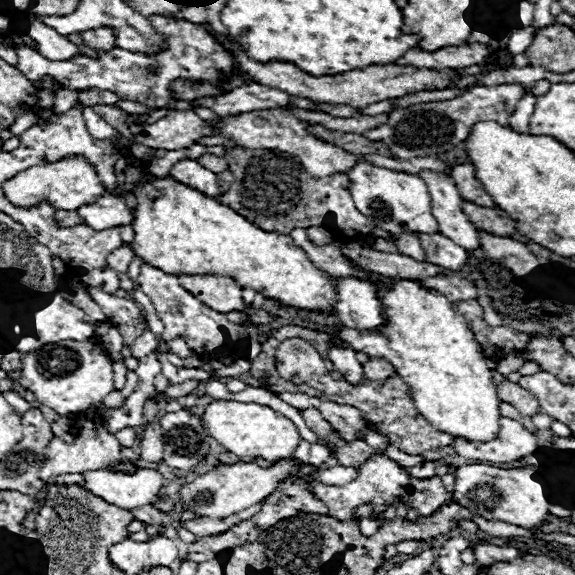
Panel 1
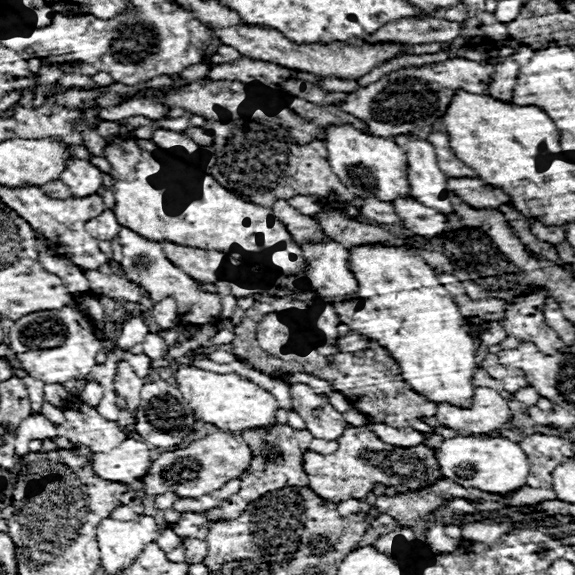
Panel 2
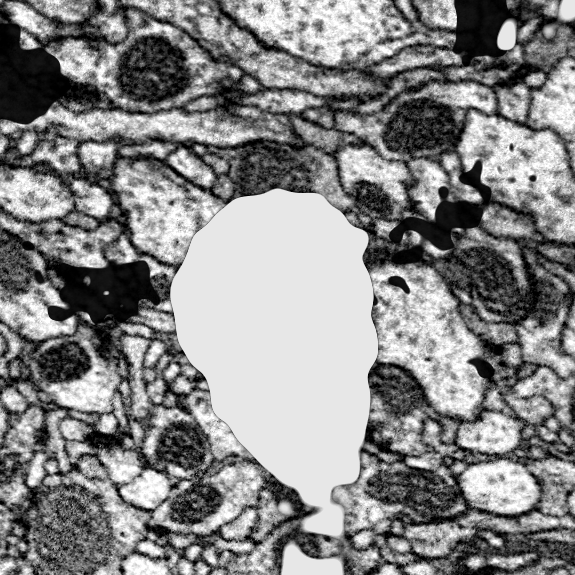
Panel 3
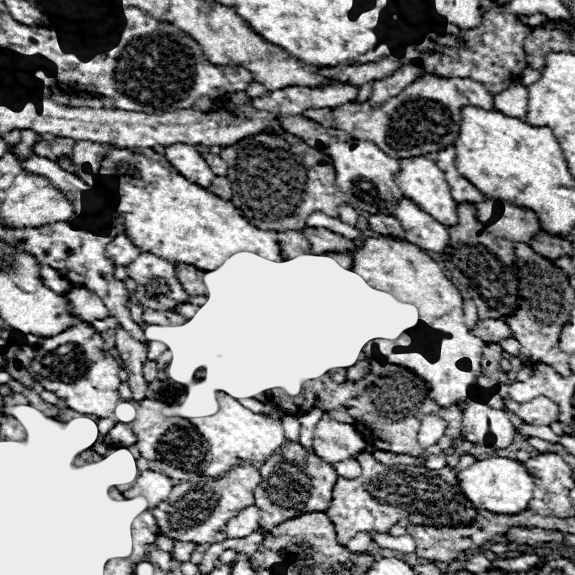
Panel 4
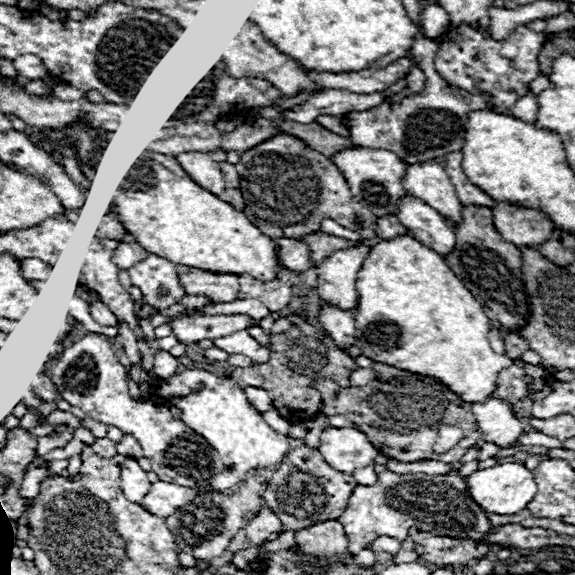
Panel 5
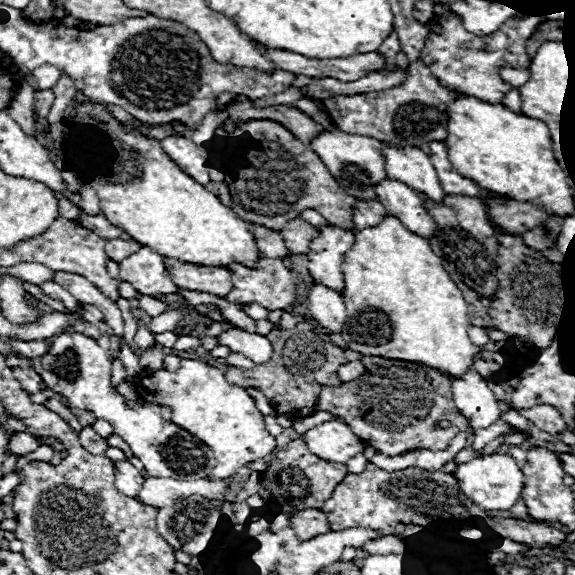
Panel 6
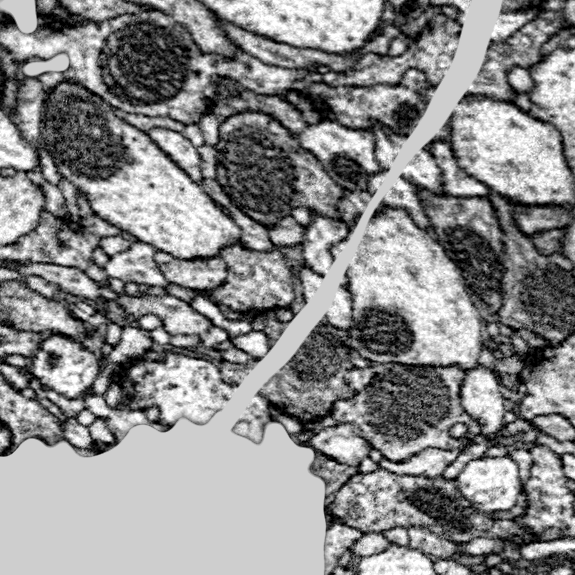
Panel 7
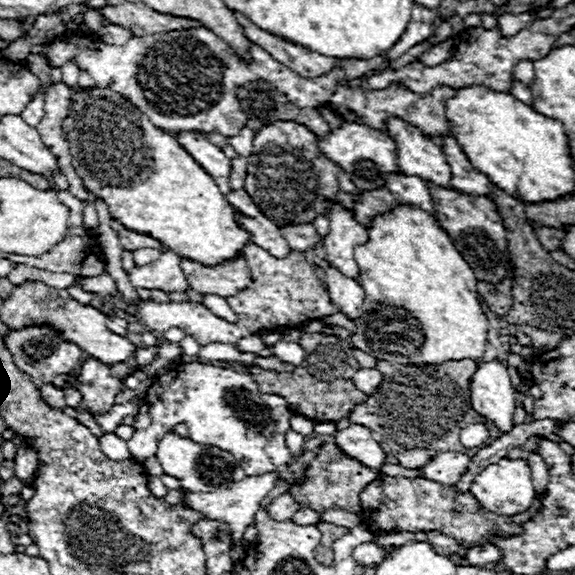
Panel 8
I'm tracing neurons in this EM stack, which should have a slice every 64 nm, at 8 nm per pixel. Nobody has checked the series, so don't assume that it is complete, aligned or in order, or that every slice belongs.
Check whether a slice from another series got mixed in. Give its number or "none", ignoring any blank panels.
none

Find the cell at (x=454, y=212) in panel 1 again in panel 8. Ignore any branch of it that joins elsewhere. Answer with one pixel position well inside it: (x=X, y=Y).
(x=416, y=157)

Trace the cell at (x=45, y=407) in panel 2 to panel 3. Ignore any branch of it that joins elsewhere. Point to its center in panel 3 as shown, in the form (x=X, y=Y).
(x=75, y=449)

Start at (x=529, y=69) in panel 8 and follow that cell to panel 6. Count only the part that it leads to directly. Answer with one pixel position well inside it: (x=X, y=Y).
(x=516, y=78)

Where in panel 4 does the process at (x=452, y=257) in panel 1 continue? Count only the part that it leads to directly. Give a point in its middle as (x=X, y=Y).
(x=421, y=229)

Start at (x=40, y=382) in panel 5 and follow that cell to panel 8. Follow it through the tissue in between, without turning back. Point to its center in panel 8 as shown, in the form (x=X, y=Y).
(x=54, y=397)

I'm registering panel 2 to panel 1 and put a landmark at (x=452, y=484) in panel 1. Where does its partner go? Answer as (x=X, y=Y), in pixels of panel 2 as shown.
(x=434, y=457)

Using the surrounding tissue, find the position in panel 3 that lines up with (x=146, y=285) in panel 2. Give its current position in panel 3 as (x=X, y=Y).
(x=163, y=313)

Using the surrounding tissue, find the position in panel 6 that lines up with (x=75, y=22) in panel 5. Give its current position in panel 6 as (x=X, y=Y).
(x=92, y=33)

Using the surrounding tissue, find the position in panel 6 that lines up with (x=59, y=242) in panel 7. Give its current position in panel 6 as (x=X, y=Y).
(x=68, y=247)

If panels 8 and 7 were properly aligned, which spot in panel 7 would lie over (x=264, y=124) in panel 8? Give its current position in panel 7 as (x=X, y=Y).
(x=231, y=112)

